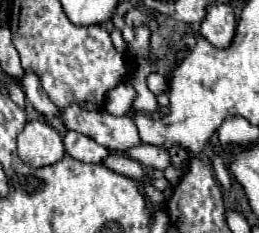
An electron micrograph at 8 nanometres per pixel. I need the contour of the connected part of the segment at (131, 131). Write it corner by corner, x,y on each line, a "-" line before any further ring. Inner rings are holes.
71,105
61,109
61,119
67,125
67,129
89,135
97,143
113,151
127,151
131,147
141,145
137,125
129,115
113,117
105,111
87,111
77,105

